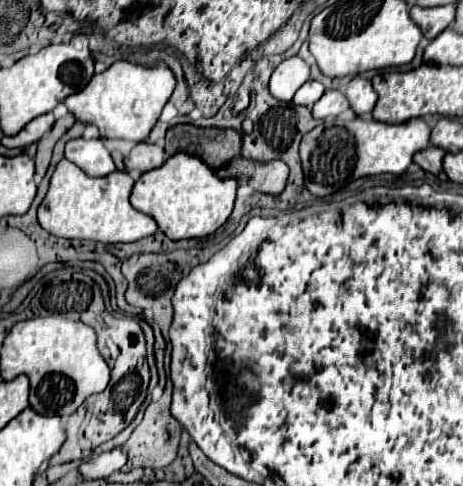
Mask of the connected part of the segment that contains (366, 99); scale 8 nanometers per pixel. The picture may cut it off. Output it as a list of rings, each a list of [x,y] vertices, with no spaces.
[[[356,76],[356,78],[350,80],[350,84],[348,84],[348,88],[346,88],[344,94],[346,94],[352,110],[356,112],[356,116],[370,114],[370,110],[374,108],[374,102],[378,100],[376,92],[372,90],[370,80],[360,78],[360,76]]]

